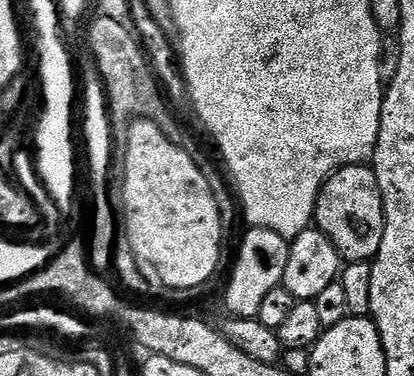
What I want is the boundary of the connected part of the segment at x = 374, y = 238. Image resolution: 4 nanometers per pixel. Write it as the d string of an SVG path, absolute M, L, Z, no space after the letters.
M364 163L337 169L320 189L314 225L334 243L345 262L372 261L384 234L384 204L376 186L375 169Z

